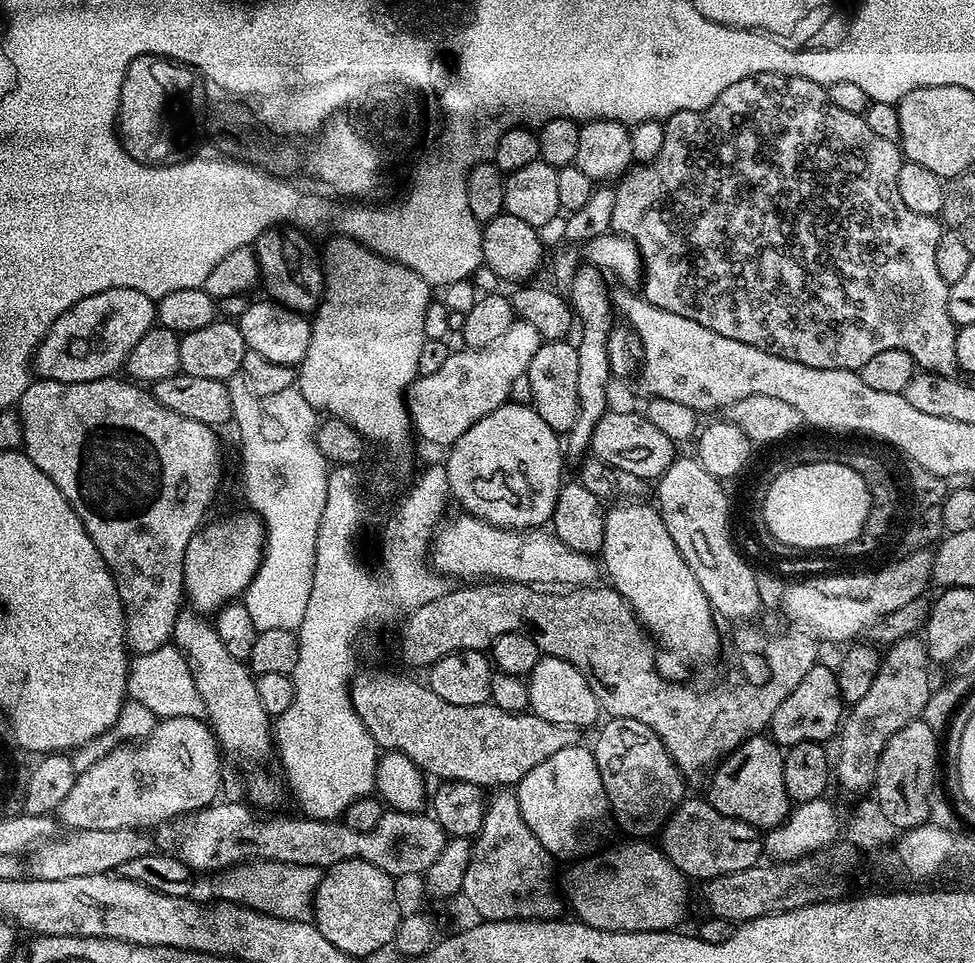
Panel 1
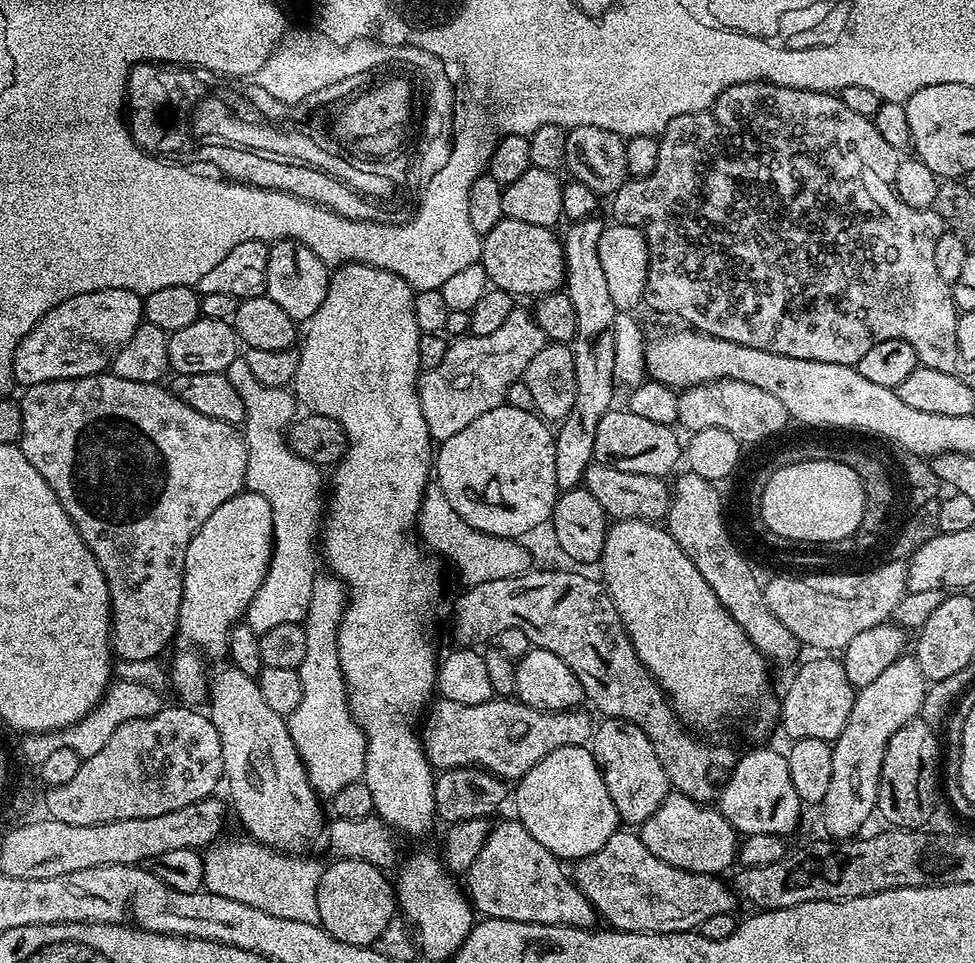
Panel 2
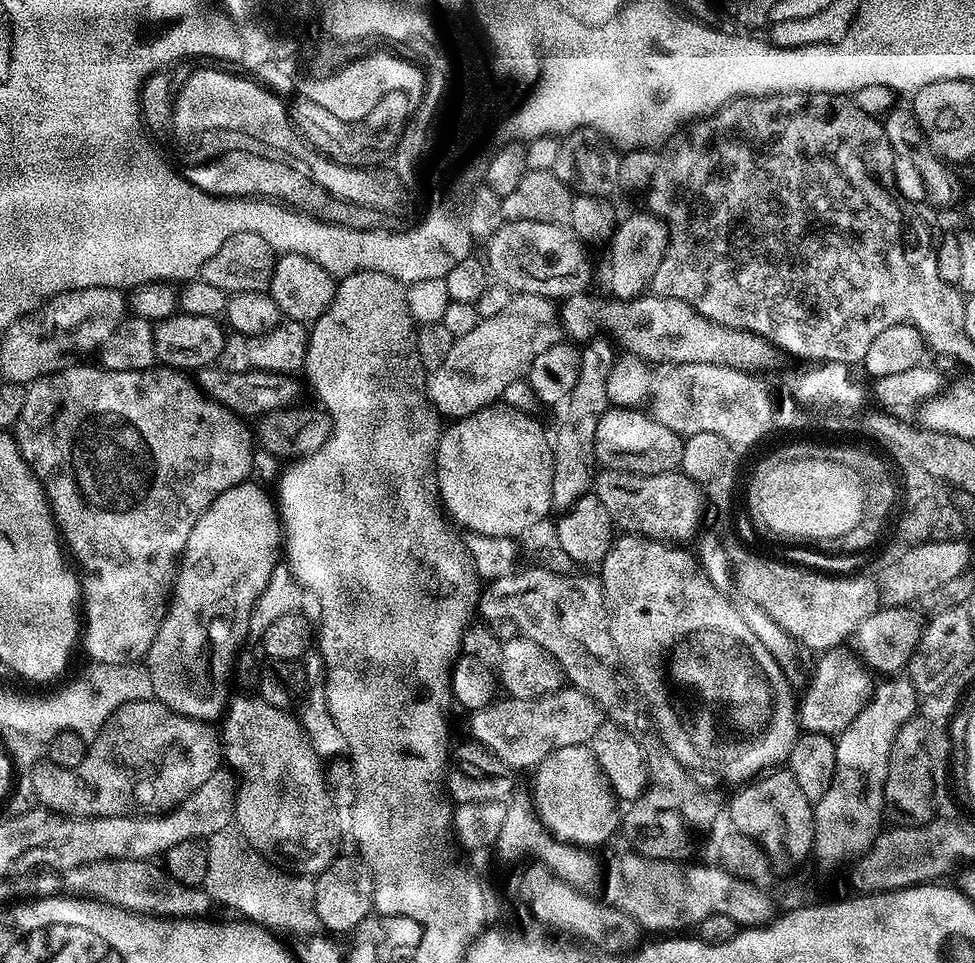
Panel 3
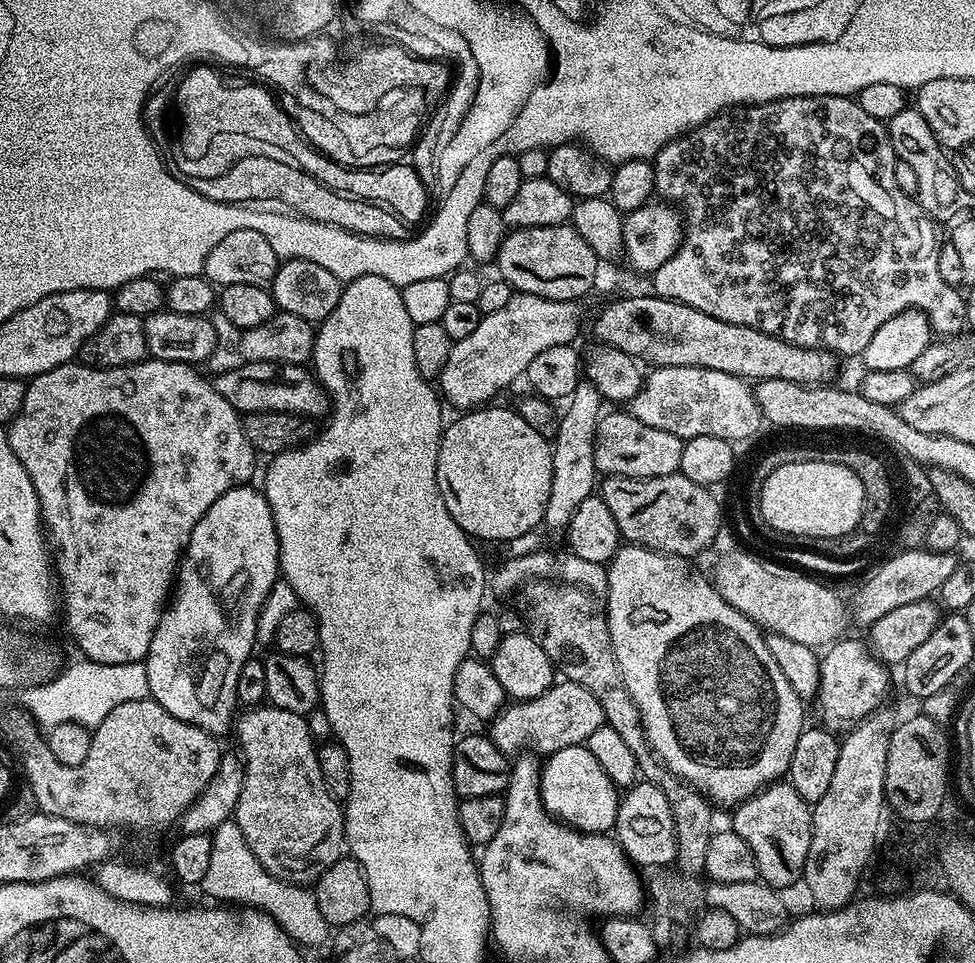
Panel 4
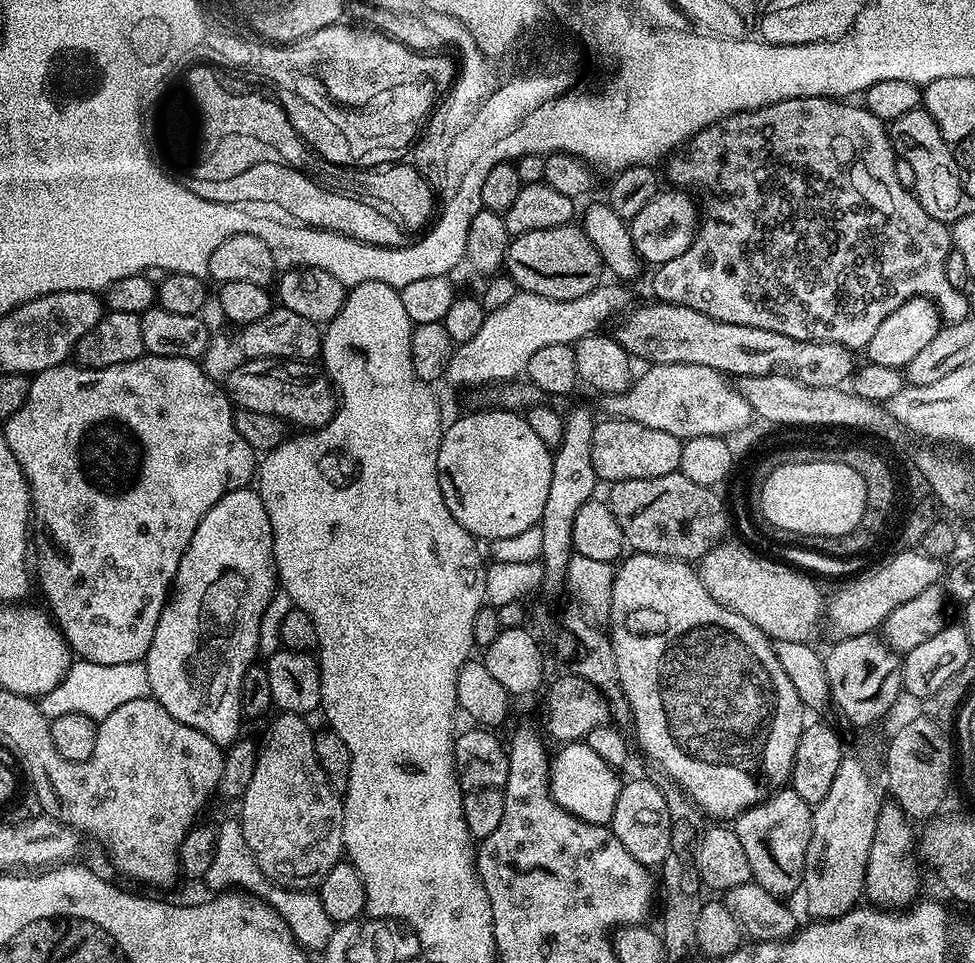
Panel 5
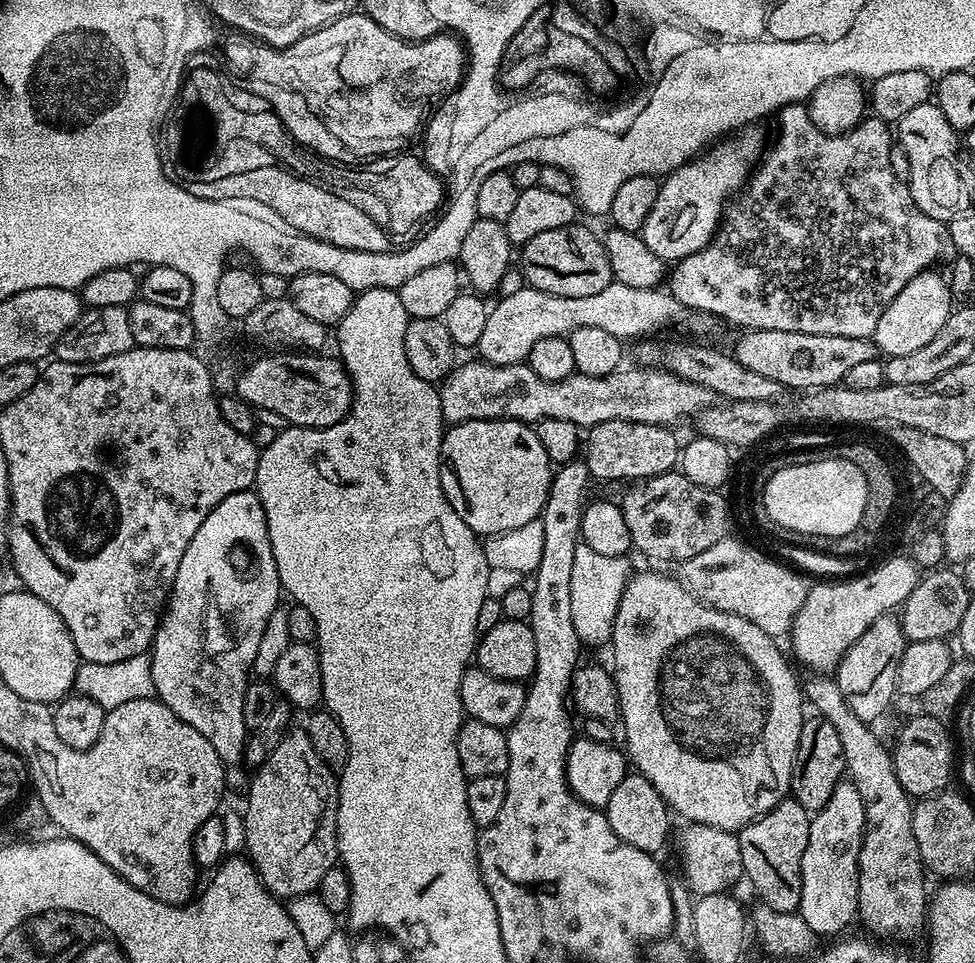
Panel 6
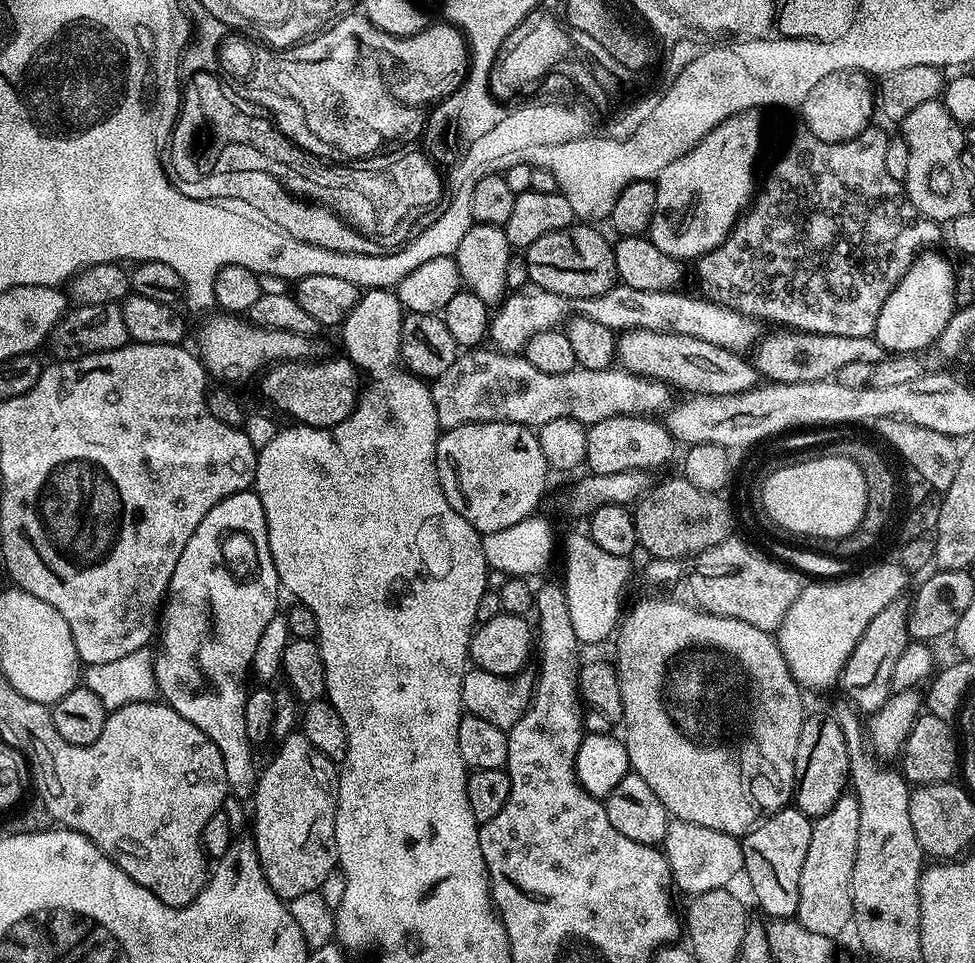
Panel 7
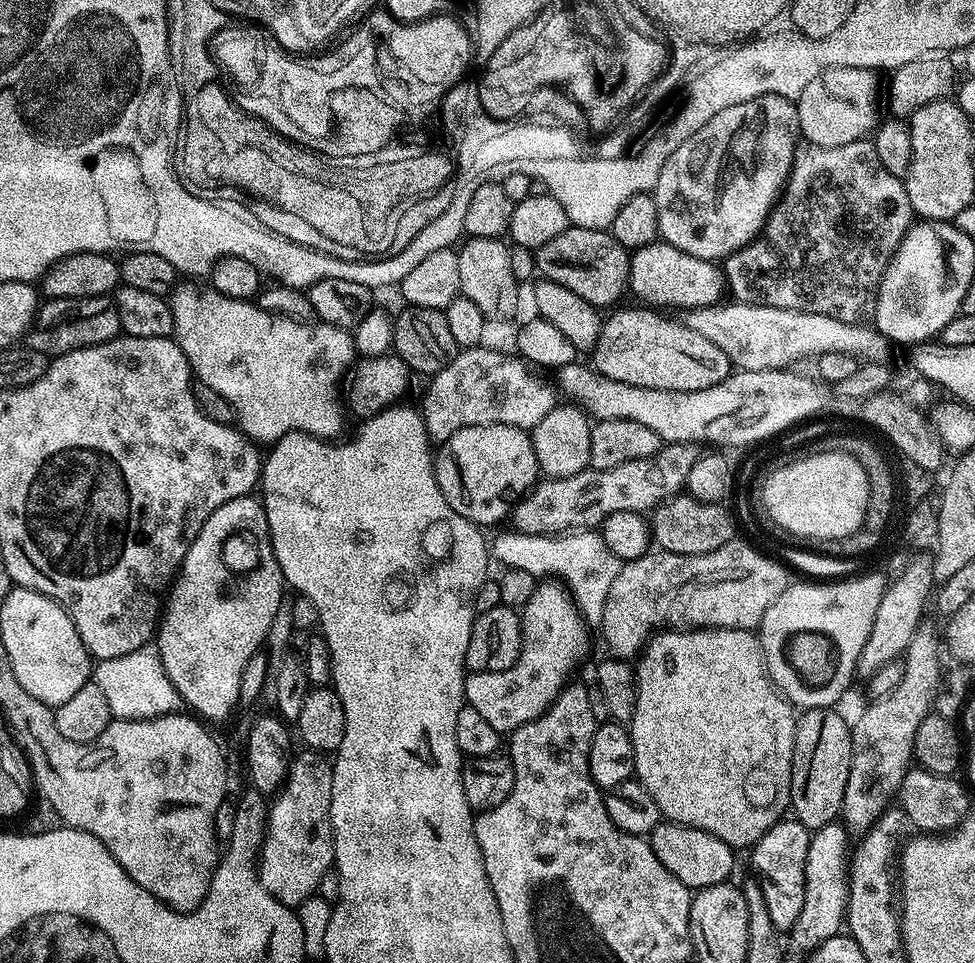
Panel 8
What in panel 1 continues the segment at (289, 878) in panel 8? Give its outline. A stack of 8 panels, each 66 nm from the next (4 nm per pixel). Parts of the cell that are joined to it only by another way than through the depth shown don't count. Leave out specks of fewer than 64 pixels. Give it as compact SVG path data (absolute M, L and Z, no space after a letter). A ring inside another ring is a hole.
M195 610L180 611L174 622L171 643L188 660L188 668L204 703L204 716L216 736L221 753L225 757L233 756L240 763L241 770L248 775L247 799L253 805L274 803L276 784L263 772L268 759L274 756L274 724L266 710L262 710L256 676L245 661L233 658L226 651L226 646L222 646L215 623Z

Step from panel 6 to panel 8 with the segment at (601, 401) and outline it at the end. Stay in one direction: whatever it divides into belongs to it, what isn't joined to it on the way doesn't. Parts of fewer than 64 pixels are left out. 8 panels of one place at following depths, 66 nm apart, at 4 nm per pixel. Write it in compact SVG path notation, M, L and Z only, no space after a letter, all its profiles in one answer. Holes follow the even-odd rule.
M484 347L457 351L454 359L429 379L432 381L424 392L422 415L433 441L448 440L458 430L470 426L501 424L530 430L557 407L558 400L551 386L543 384L525 361Z

